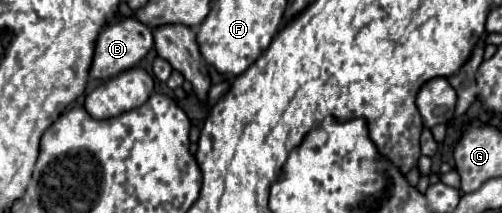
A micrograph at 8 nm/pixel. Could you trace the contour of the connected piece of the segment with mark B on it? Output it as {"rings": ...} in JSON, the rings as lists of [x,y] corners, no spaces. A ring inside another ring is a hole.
{"rings":[[[123,18],[115,24],[109,24],[103,28],[103,32],[97,38],[97,46],[95,46],[95,58],[93,58],[93,66],[91,66],[91,76],[93,78],[113,78],[115,74],[133,68],[137,62],[141,62],[145,58],[145,54],[153,48],[153,34],[151,28],[135,18]]]}

